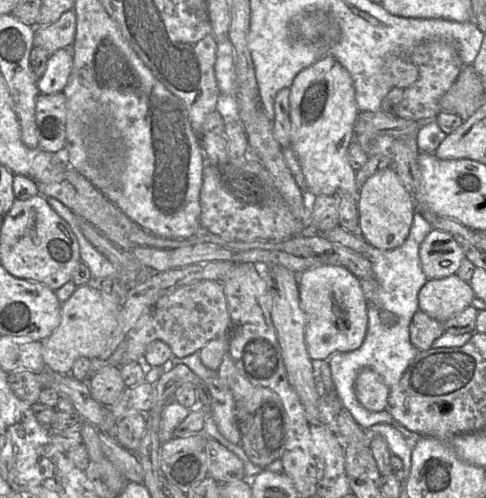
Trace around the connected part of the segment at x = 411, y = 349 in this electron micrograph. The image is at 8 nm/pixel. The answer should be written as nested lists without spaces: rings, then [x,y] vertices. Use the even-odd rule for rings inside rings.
[[[416,212],[409,233],[399,247],[390,250],[371,248],[370,263],[377,282],[374,279],[358,278],[367,301],[368,324],[365,339],[358,349],[337,353],[328,359],[332,381],[342,405],[368,431],[369,436],[382,436],[391,454],[402,460],[403,470],[396,472],[402,482],[407,480],[411,471],[412,444],[393,426],[394,419],[387,409],[373,412],[361,405],[356,396],[355,381],[359,372],[368,368],[381,375],[391,391],[398,386],[406,369],[419,353],[410,341],[409,325],[413,315],[420,309],[419,291],[428,281],[422,269],[419,248],[430,230],[429,222]]]

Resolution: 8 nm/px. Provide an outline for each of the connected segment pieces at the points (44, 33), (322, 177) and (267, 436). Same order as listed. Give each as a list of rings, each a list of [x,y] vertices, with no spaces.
[[[74,10],[65,12],[57,21],[36,27],[34,46],[42,47],[51,55],[57,50],[71,48],[76,33],[76,14]]]
[[[326,54],[300,71],[289,88],[290,147],[300,162],[307,190],[313,196],[345,191],[357,201],[360,186],[347,157],[359,113],[350,74],[333,56]]]
[[[228,353],[224,355],[217,373],[219,380],[233,395],[241,445],[251,463],[265,469],[280,460],[288,443],[288,419],[278,395],[269,389],[251,384],[237,370]]]

